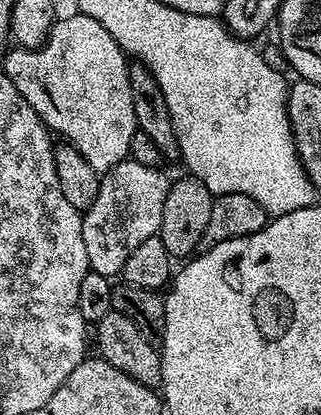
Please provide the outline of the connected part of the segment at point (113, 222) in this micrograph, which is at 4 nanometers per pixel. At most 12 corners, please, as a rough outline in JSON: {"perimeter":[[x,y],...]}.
{"perimeter":[[130,159],[83,213],[90,272],[118,278],[156,236],[169,177]]}

